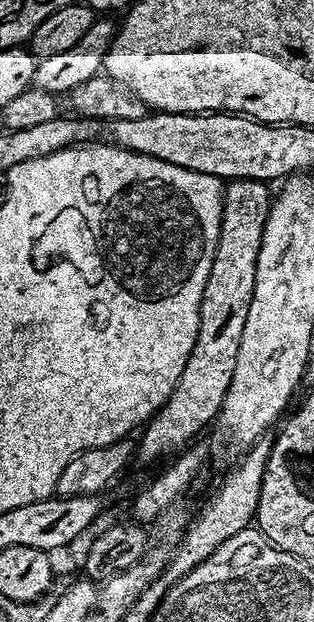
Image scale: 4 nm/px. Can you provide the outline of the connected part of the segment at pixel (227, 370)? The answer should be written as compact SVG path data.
M237 178L226 183L221 232L213 256L213 268L209 268L209 280L205 280L205 292L201 296L197 340L193 344L193 352L189 352L189 360L185 360L185 369L181 371L169 400L165 400L163 407L155 411L155 415L145 423L138 435L138 461L155 462L166 454L176 455L192 441L190 438L194 434L201 433L210 422L212 425L219 417L219 409L223 407L229 384L233 380L233 368L237 365L237 348L241 348L241 332L245 328L245 316L249 316L249 300L253 300L253 288L257 280L257 256L261 252L261 236L273 197L272 191L267 190L270 190L268 183L254 182L252 178Z

